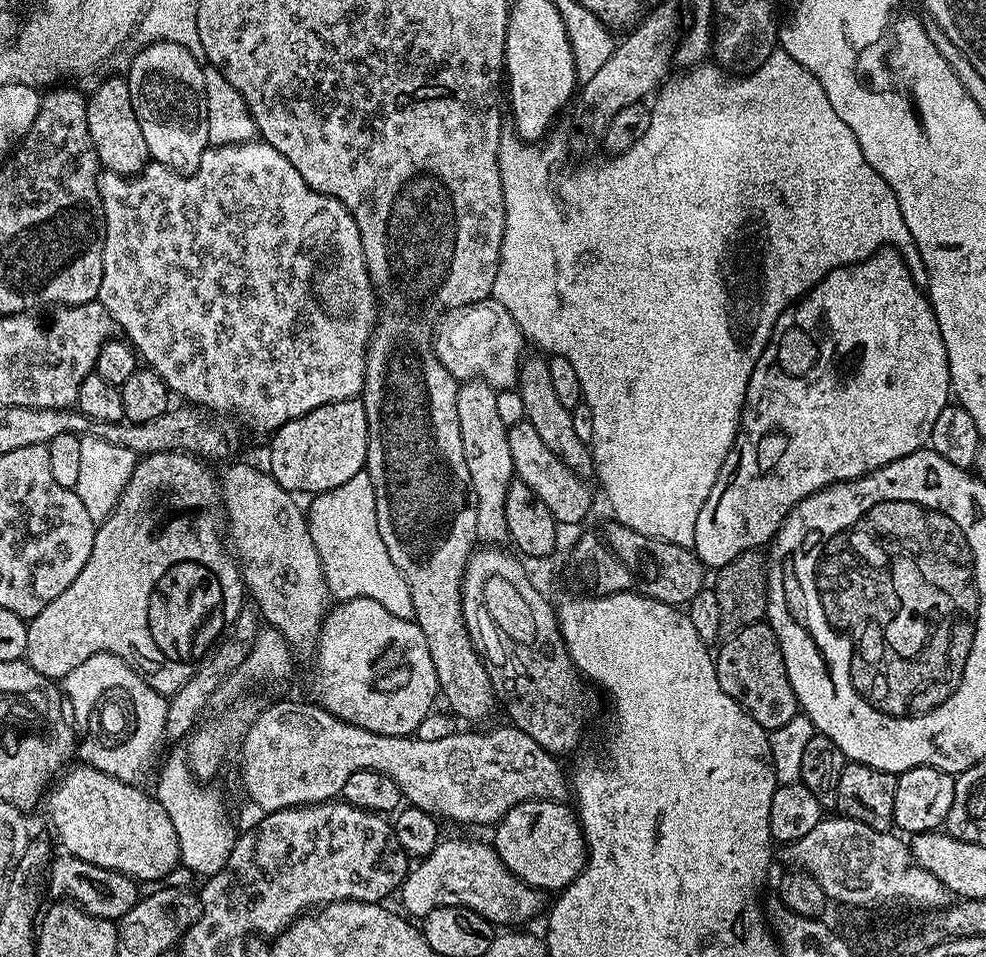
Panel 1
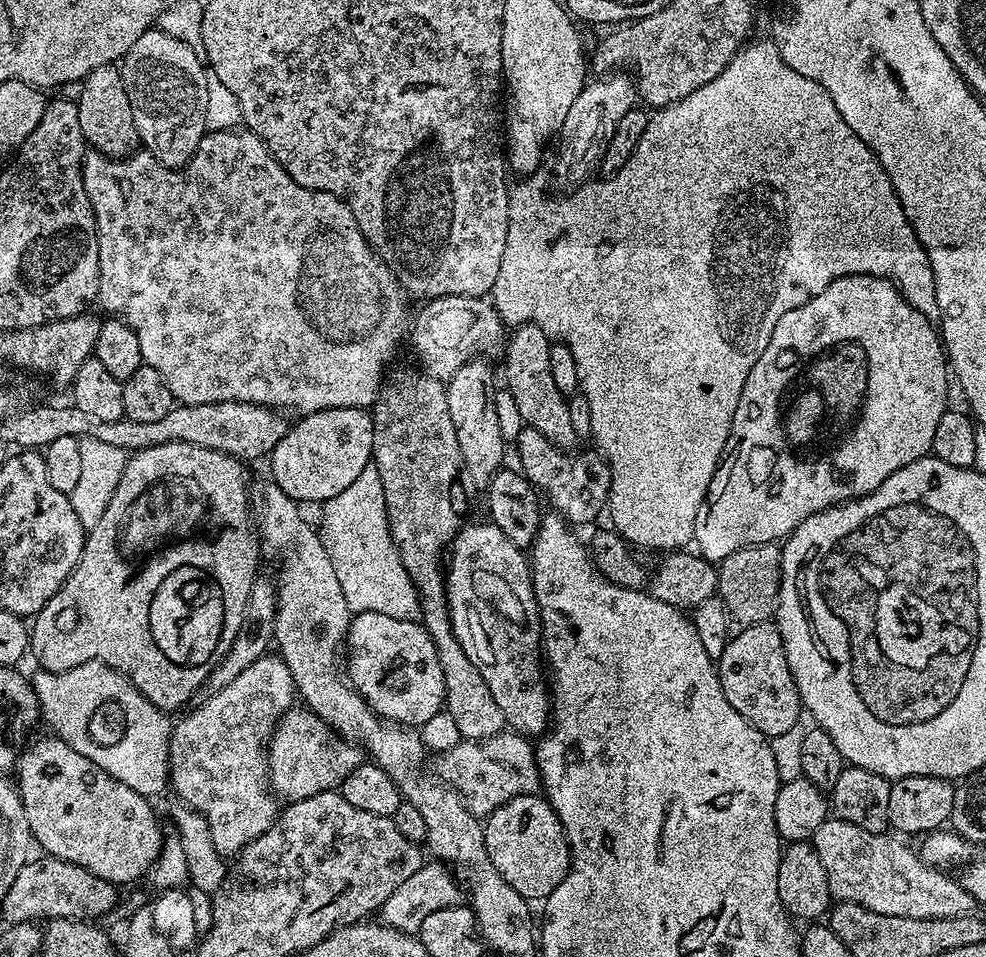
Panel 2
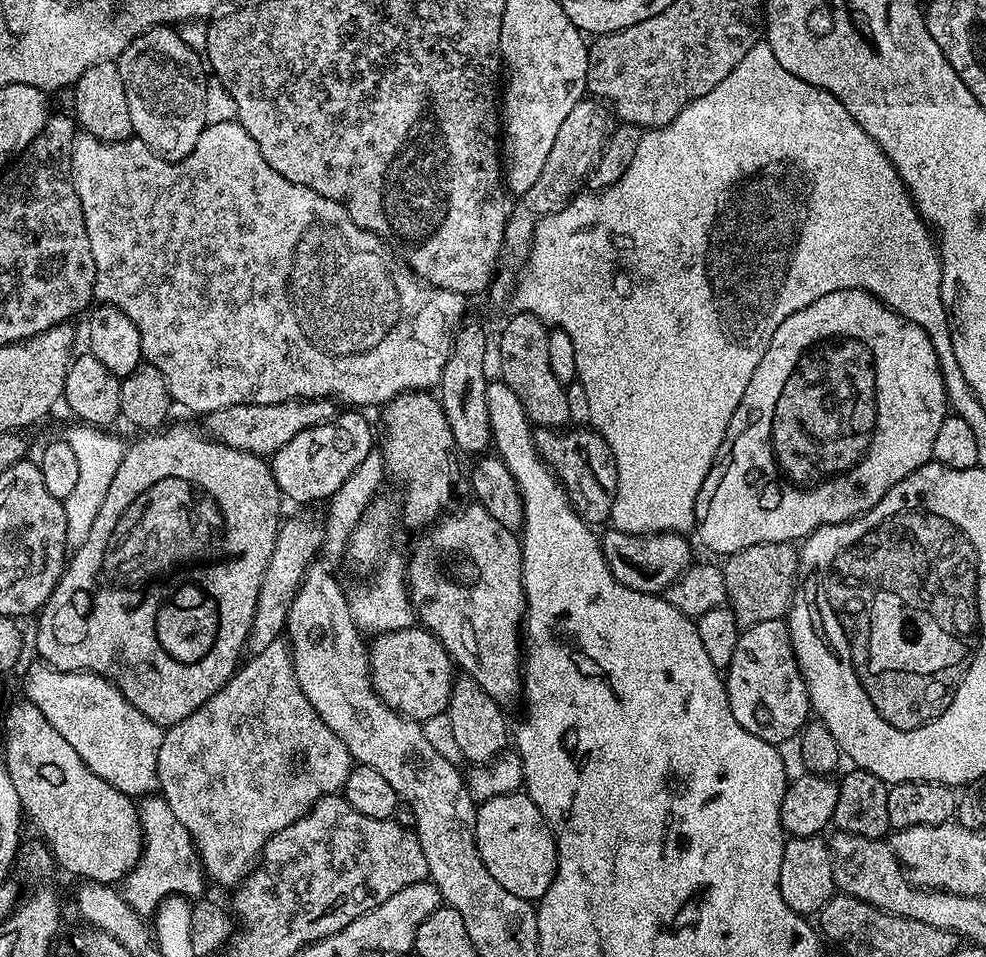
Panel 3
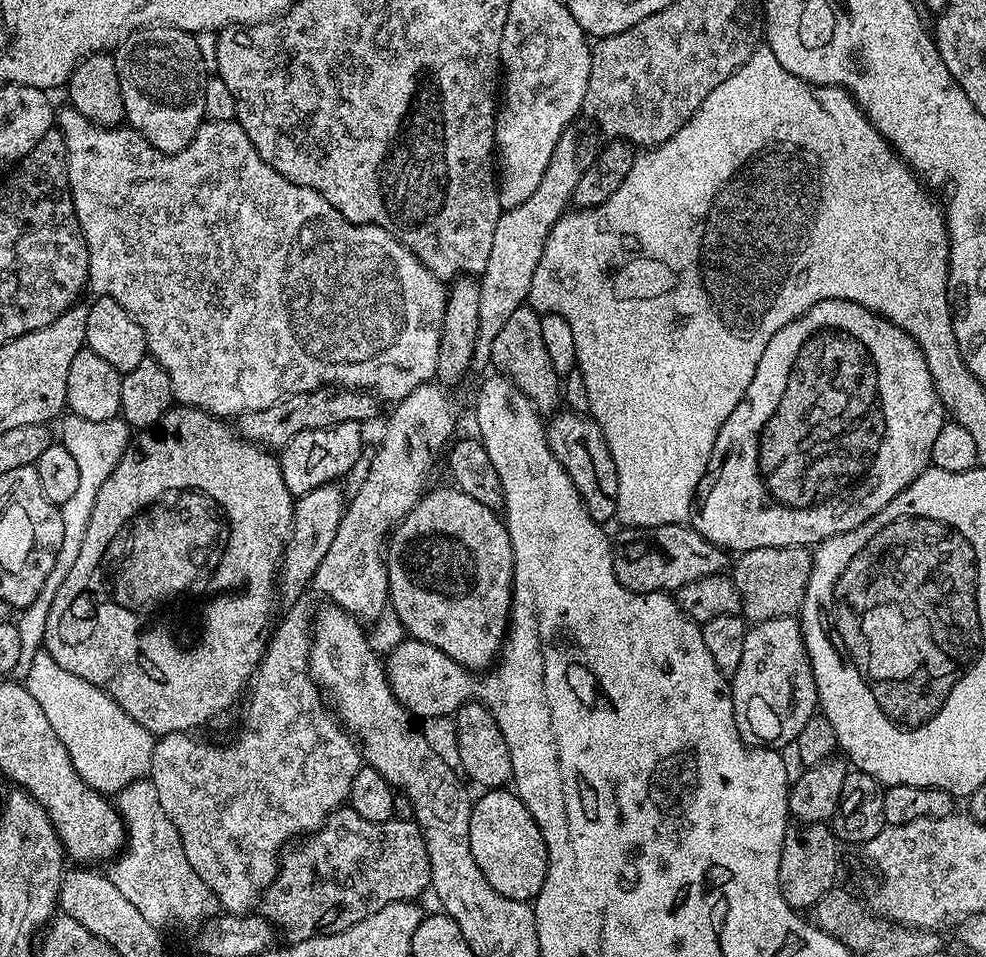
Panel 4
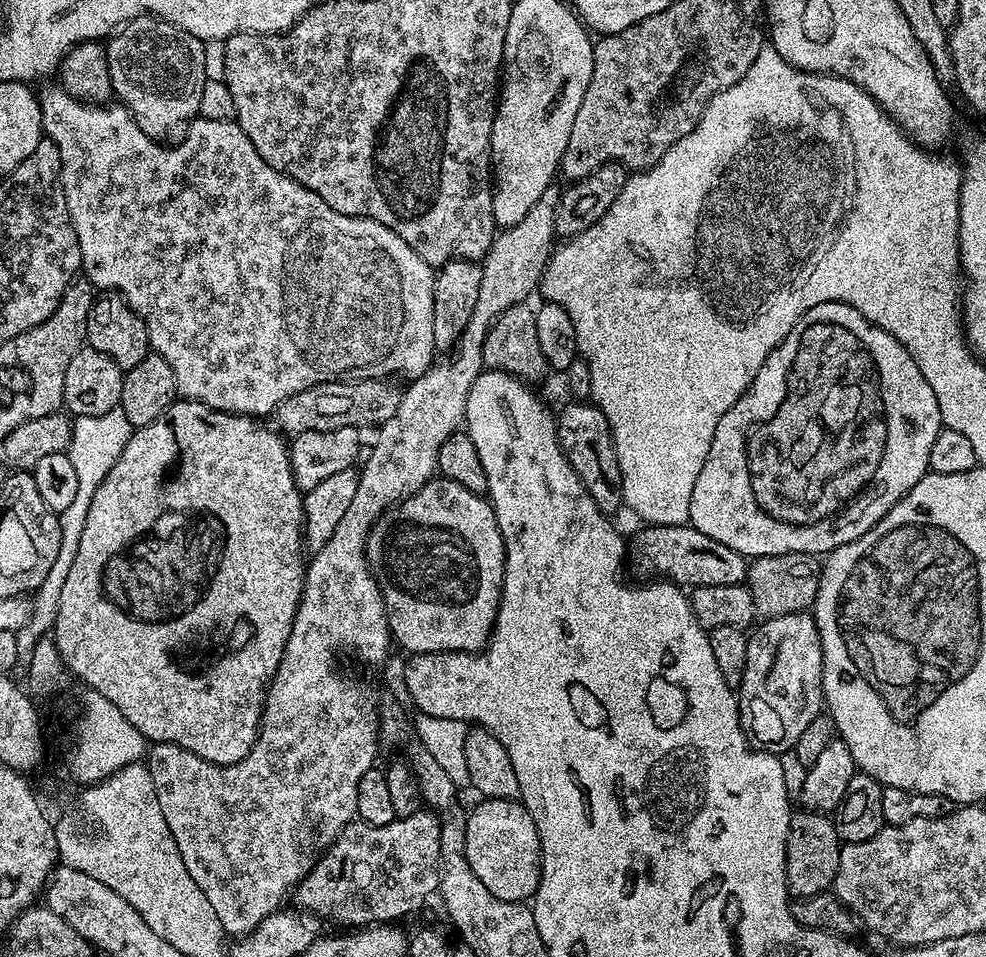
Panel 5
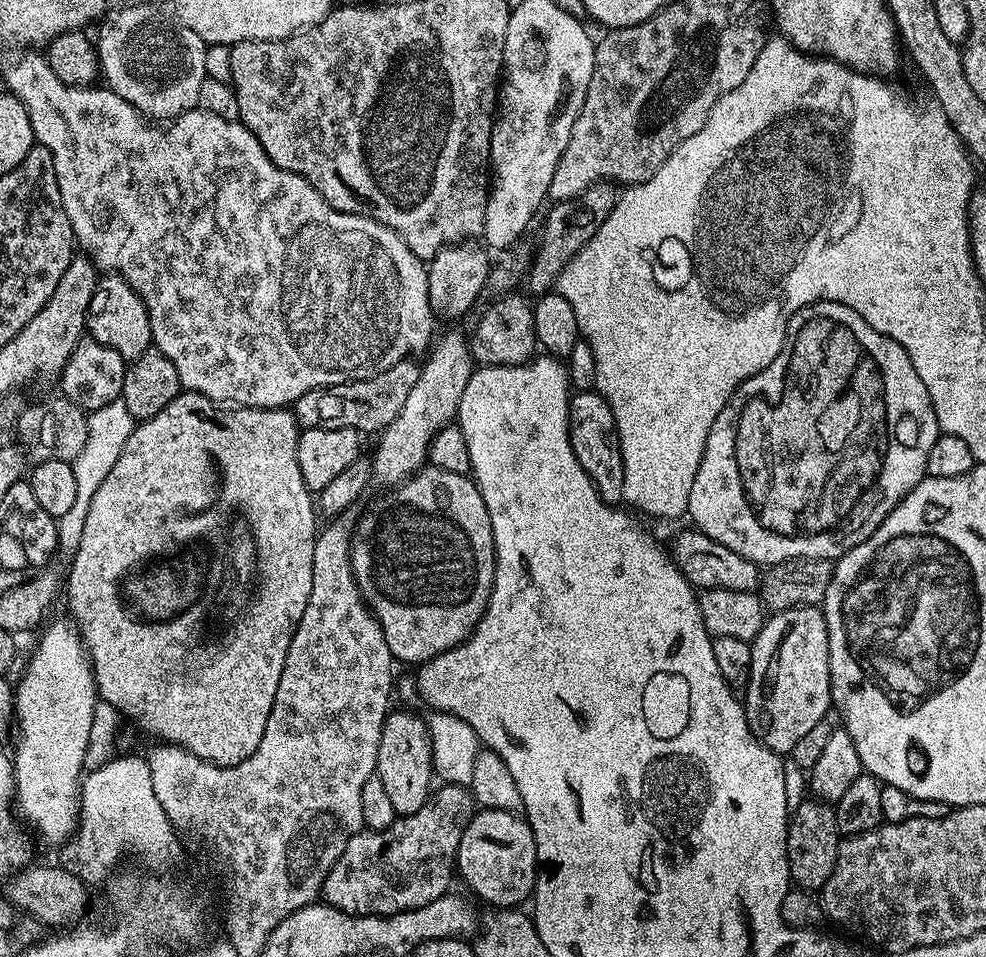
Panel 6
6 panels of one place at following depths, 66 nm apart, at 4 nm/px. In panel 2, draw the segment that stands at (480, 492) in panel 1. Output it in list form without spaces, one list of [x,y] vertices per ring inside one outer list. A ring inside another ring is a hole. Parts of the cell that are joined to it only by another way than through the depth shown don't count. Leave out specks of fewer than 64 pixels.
[[[477,358],[458,366],[452,377],[446,382],[446,403],[450,406],[450,419],[454,421],[454,434],[458,434],[458,450],[463,471],[472,475],[472,480],[480,486],[492,481],[495,472],[499,472],[504,460],[506,441],[502,426],[498,426],[496,397],[490,391],[488,383],[492,372],[484,358]]]

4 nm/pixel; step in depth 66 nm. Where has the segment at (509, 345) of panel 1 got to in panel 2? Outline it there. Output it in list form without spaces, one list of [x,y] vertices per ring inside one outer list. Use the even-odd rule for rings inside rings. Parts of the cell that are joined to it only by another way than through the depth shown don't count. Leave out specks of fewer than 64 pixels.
[[[440,296],[437,300],[427,301],[421,308],[424,309],[412,320],[412,348],[420,359],[419,367],[438,380],[447,382],[458,366],[477,359],[481,354],[488,354],[484,352],[490,351],[496,343],[499,345],[505,339],[504,321],[497,314],[491,299],[483,296]]]

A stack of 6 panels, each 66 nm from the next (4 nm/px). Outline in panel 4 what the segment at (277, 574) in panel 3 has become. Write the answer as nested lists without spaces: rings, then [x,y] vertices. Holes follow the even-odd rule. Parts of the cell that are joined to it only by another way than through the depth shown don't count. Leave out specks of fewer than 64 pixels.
[[[333,482],[323,484],[306,494],[295,497],[292,506],[292,529],[288,531],[288,540],[284,544],[284,554],[280,557],[280,566],[278,569],[278,600],[284,603],[284,606],[291,606],[305,595],[304,591],[309,591],[312,576],[322,566],[322,558],[330,551],[330,546],[334,542],[334,534],[338,534],[338,526],[344,517],[346,507],[346,494],[340,489],[339,483]]]

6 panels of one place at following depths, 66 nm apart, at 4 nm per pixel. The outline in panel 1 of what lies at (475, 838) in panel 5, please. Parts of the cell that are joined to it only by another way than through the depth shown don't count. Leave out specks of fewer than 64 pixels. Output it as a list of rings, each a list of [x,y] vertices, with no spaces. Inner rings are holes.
[[[527,800],[518,806],[514,806],[505,814],[495,825],[496,840],[494,847],[498,858],[512,871],[514,875],[528,885],[541,893],[551,894],[559,893],[582,869],[586,859],[586,849],[584,846],[584,833],[580,831],[579,819],[571,807],[567,808],[567,803],[558,800]]]

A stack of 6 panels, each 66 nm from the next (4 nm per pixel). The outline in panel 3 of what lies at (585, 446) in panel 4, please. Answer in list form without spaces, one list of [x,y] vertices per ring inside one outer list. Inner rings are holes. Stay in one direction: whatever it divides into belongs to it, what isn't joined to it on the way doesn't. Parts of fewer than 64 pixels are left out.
[[[537,427],[532,433],[536,453],[552,469],[560,485],[568,493],[572,508],[590,526],[607,525],[612,519],[612,507],[618,490],[618,470],[610,446],[591,427],[569,430]]]

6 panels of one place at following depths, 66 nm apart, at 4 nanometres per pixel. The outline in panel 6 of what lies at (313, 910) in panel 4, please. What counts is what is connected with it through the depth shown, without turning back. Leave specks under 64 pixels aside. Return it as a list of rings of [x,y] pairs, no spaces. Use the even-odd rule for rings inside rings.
[[[444,784],[429,795],[427,802],[409,816],[401,816],[381,832],[362,830],[342,850],[338,862],[324,879],[322,896],[333,908],[351,916],[393,916],[418,906],[426,906],[438,898],[449,895],[454,880],[456,851],[462,831],[462,822],[474,815],[472,793],[463,784]]]

